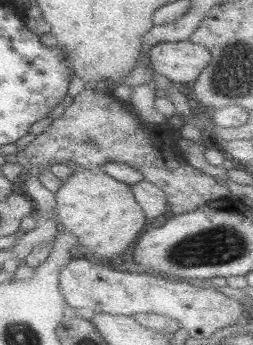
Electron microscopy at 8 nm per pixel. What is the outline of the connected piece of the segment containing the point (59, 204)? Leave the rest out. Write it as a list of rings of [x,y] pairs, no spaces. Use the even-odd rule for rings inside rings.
[[[102,171],[99,173],[73,172],[62,181],[53,195],[54,210],[59,217],[60,225],[78,239],[79,247],[88,249],[100,259],[125,258],[124,253],[130,251],[140,233],[148,227],[149,221],[134,199],[130,186],[110,178]]]

